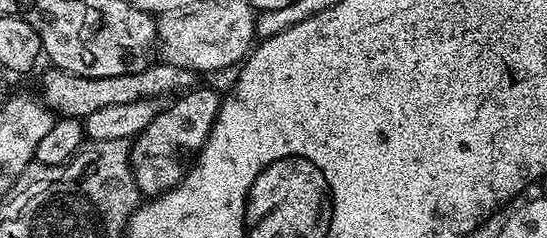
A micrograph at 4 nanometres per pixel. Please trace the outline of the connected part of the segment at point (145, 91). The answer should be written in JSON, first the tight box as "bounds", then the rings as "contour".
{"bounds":[42,63,197,119],"contour":[[[167,63],[159,64],[149,64],[143,73],[127,73],[117,77],[79,77],[73,73],[66,73],[63,69],[52,67],[44,77],[42,100],[53,114],[60,117],[83,119],[89,117],[94,111],[102,111],[102,107],[114,107],[118,103],[160,99],[163,93],[176,95],[181,91],[191,90],[197,84],[197,74],[192,70],[179,69],[178,66]]]}

